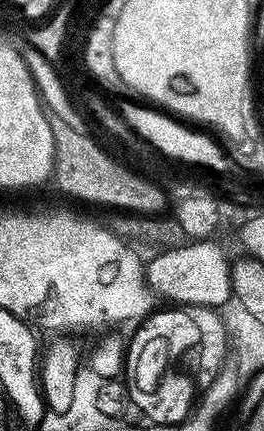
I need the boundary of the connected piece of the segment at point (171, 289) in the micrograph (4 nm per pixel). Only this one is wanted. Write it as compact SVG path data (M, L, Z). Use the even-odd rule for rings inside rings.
M190 242L183 248L162 250L157 260L147 267L147 282L154 296L185 303L186 308L201 306L222 309L234 298L230 260L221 256L216 242Z

